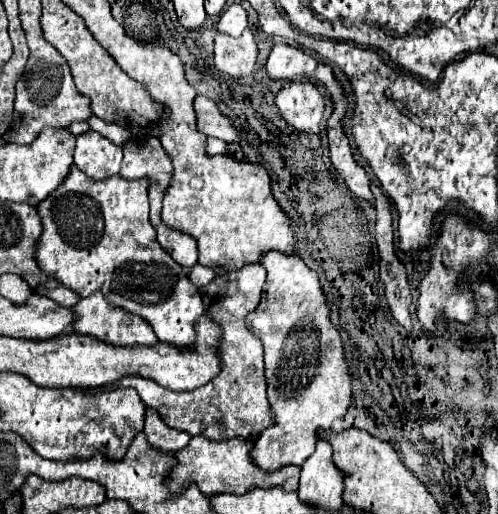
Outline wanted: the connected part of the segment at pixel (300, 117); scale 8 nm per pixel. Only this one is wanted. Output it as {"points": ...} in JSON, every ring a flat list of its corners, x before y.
{"points":[[289,83,277,93,275,105,293,129,311,131,323,119,325,97,311,83]]}

